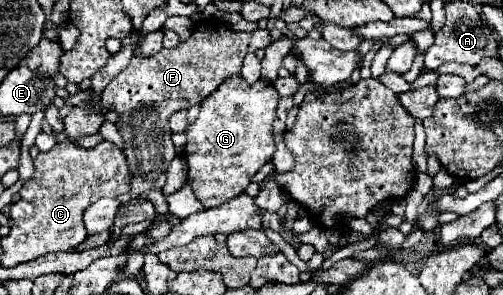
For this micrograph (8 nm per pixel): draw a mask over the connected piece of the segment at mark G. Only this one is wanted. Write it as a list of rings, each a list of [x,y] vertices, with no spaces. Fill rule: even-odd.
[[[241,76],[227,78],[209,98],[201,102],[201,112],[193,124],[185,130],[187,144],[183,148],[183,154],[189,164],[189,180],[187,184],[193,188],[195,198],[205,206],[213,208],[233,196],[237,196],[241,190],[245,190],[251,182],[251,178],[259,172],[259,168],[273,158],[275,142],[273,142],[273,114],[277,108],[279,94],[273,88],[271,82],[259,80],[253,86],[249,86]]]

